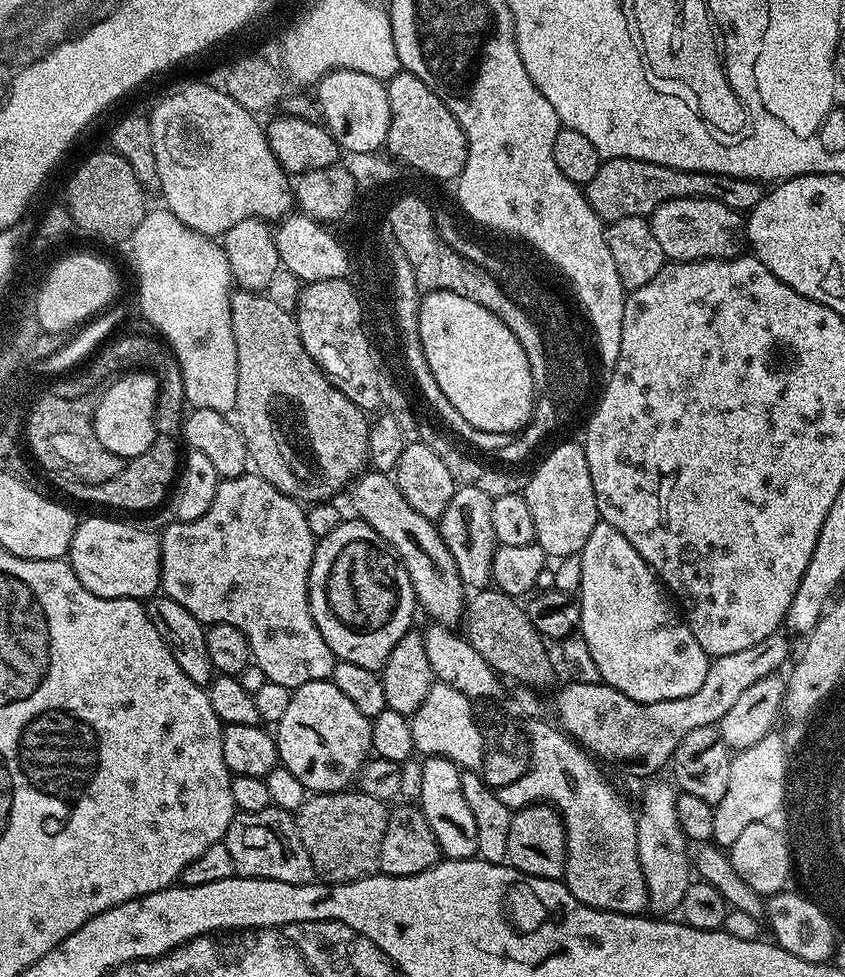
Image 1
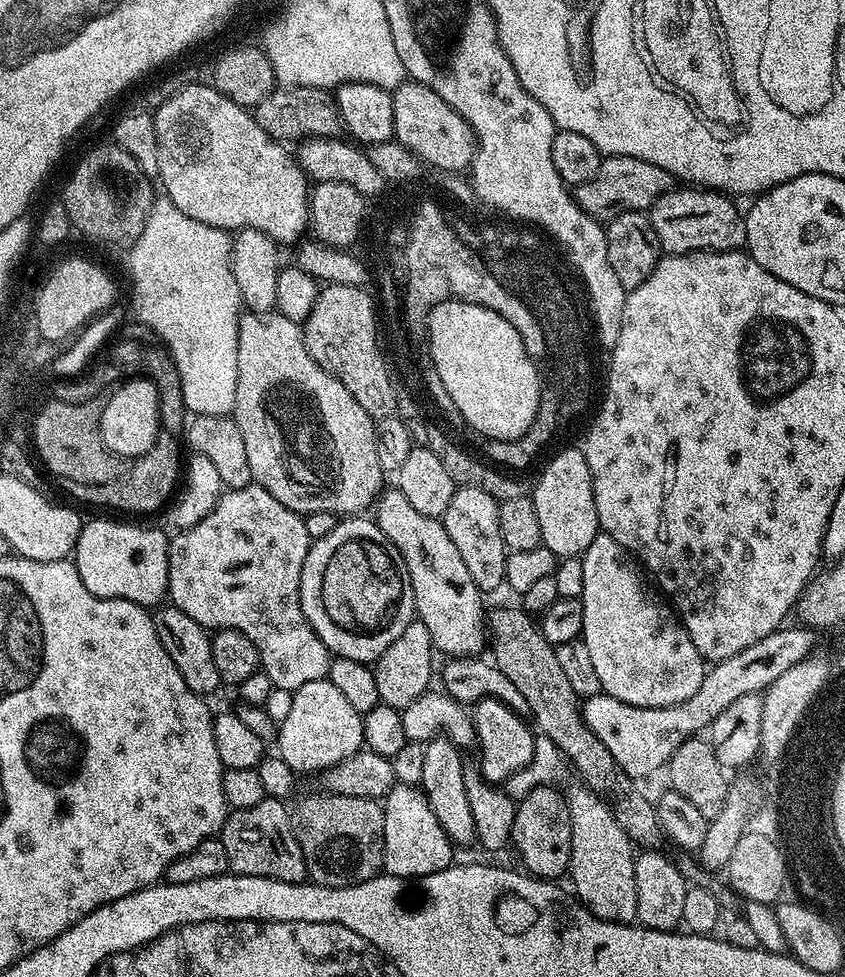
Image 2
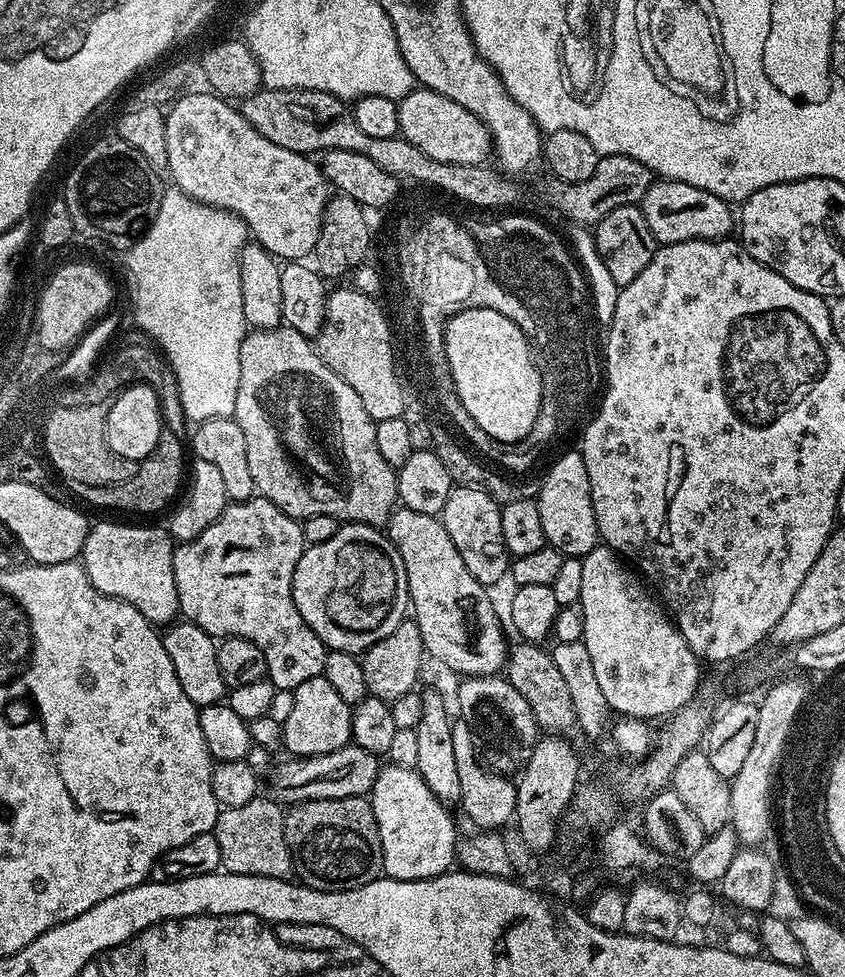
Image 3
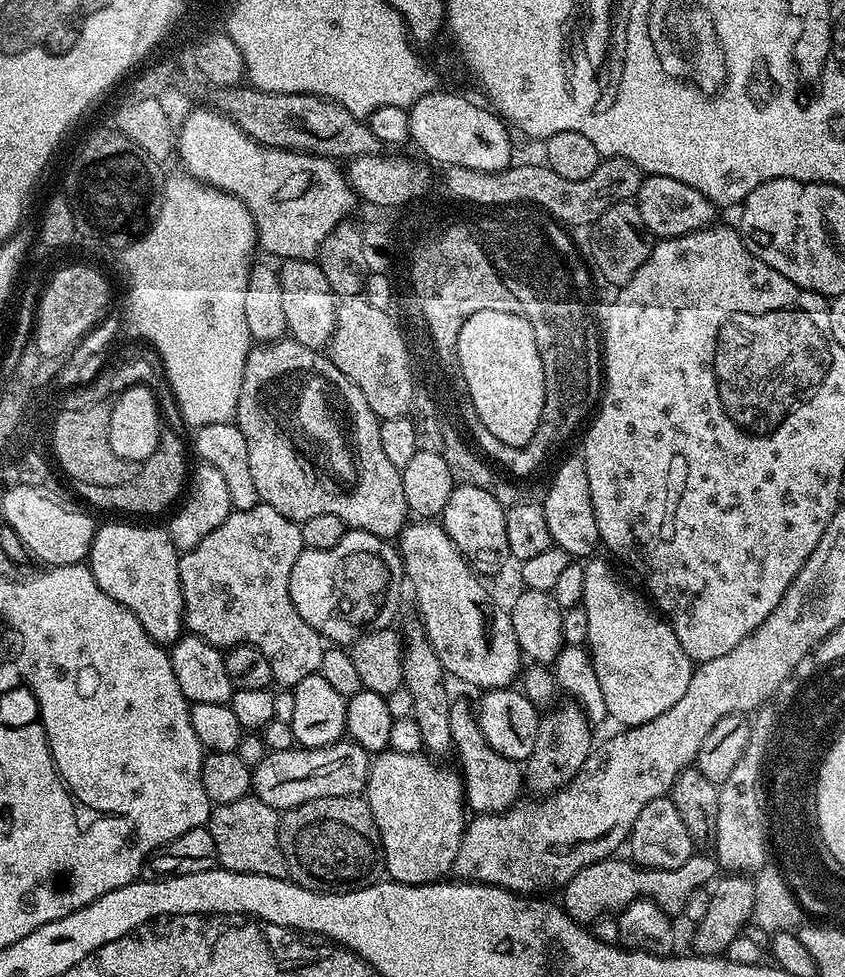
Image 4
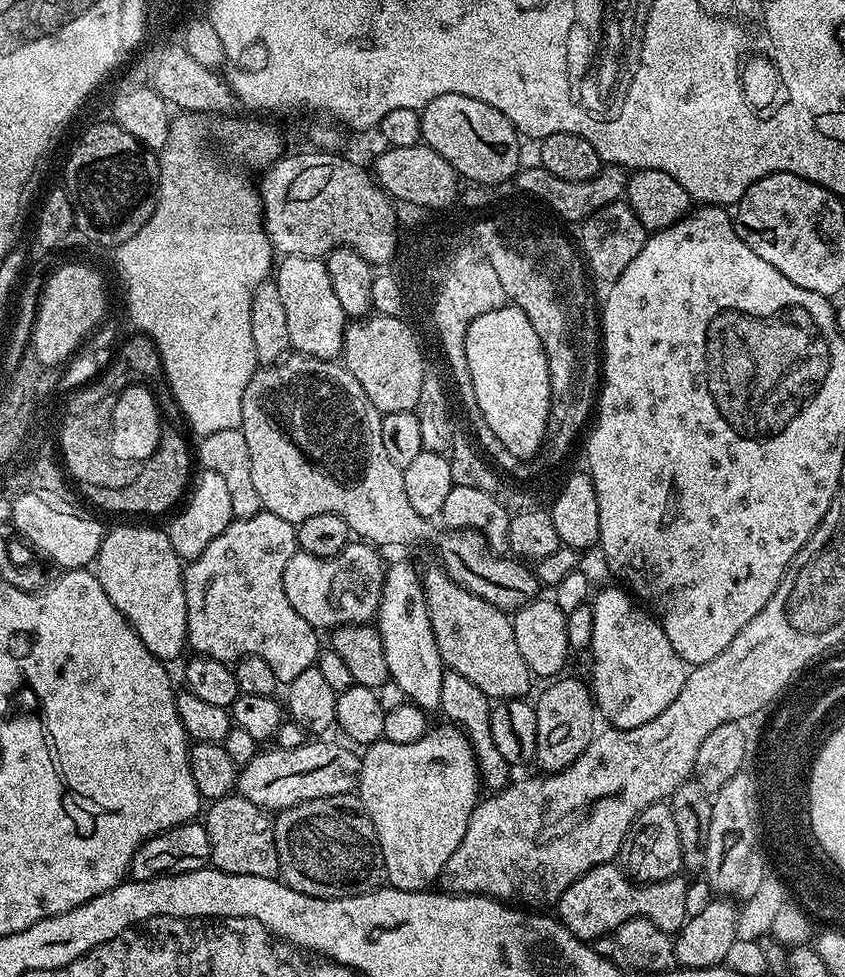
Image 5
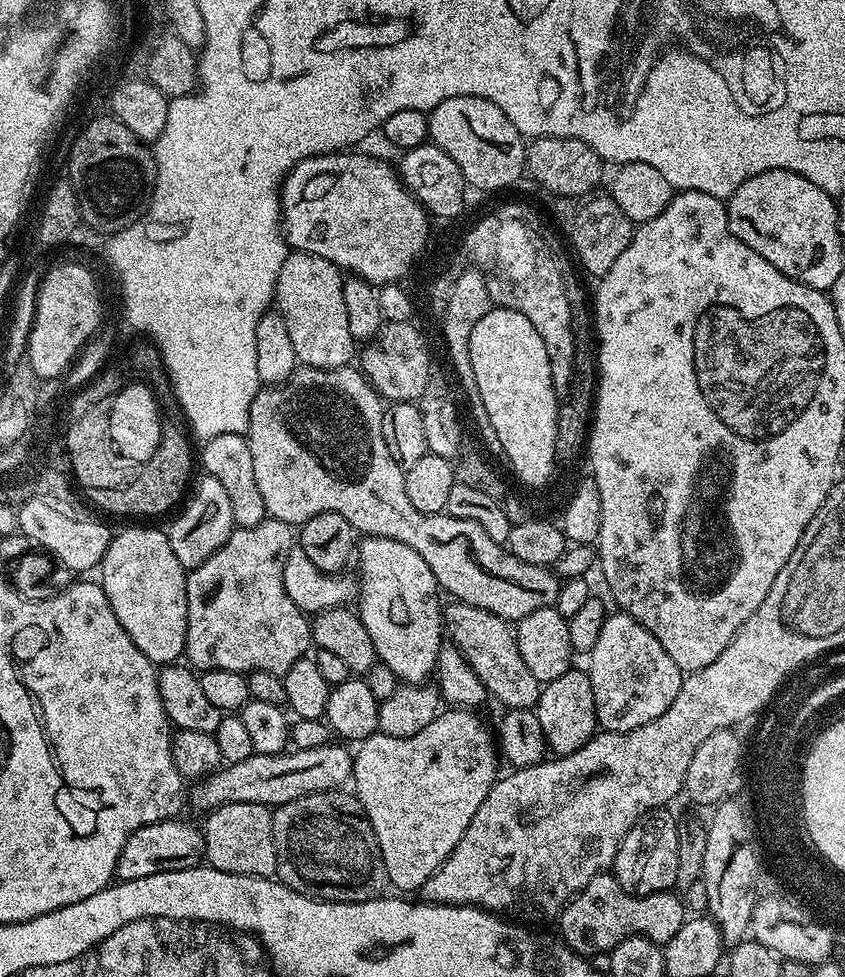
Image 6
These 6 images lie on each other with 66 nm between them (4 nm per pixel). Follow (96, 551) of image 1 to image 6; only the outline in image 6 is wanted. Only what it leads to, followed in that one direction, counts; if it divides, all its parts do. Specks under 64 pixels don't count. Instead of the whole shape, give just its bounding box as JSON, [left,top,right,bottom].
[98,528,186,666]

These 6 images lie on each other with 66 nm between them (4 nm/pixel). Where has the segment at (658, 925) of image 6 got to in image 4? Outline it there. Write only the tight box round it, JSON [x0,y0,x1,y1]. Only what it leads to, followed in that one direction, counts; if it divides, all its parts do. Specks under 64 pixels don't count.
[562,854,718,926]

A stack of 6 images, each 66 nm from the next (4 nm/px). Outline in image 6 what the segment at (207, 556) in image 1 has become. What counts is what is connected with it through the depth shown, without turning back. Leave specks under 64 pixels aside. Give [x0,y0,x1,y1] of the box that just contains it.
[184,518,313,678]

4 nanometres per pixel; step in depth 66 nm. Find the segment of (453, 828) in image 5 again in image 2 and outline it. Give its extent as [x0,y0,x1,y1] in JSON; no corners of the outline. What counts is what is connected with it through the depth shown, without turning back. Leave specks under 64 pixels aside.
[383,784,454,878]

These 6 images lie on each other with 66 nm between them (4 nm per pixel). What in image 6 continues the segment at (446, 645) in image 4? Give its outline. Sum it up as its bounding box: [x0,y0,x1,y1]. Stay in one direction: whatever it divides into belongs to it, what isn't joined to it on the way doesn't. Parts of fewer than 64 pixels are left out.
[443,602,542,709]

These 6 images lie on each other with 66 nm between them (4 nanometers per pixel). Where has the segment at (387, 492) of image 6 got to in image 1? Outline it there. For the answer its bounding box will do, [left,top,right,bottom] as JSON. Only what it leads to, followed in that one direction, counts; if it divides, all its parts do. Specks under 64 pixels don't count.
[230,290,369,505]

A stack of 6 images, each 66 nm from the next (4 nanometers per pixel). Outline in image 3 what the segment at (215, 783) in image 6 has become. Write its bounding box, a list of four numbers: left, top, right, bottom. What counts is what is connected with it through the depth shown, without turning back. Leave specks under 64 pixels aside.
[270,742,382,806]

